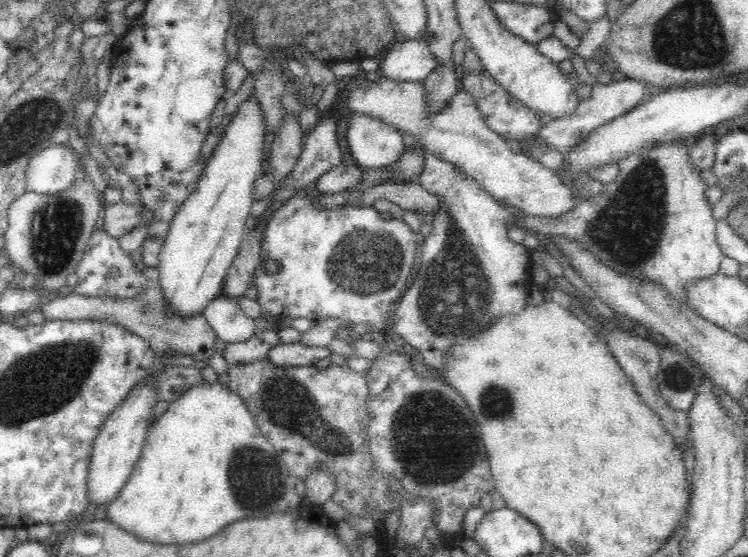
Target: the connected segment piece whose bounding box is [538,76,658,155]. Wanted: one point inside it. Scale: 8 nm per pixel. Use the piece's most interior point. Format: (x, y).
(607, 101)

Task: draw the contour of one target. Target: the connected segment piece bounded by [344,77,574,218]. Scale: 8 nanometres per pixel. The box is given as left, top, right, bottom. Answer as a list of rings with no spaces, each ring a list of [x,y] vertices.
[[[384,77],[377,78],[373,82],[362,82],[352,90],[344,102],[349,111],[358,114],[366,114],[372,118],[390,125],[400,131],[408,142],[419,144],[426,155],[432,154],[435,158],[448,162],[461,170],[466,176],[472,177],[480,187],[500,203],[511,204],[511,209],[517,213],[540,217],[549,216],[556,218],[564,214],[566,210],[574,208],[572,192],[562,183],[555,171],[544,167],[542,164],[520,153],[516,145],[506,140],[502,135],[490,130],[486,124],[480,109],[477,107],[474,97],[460,85],[457,94],[448,100],[448,106],[442,110],[429,110],[426,100],[424,82],[396,81]]]

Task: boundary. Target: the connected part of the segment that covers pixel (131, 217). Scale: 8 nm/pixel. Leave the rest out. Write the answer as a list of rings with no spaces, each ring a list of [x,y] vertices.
[[[119,201],[110,205],[105,203],[100,217],[100,225],[106,235],[119,239],[124,234],[128,234],[132,228],[136,228],[142,222],[140,209],[132,204],[126,204]]]

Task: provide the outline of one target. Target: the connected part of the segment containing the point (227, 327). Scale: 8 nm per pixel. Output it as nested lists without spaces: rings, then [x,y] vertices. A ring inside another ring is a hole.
[[[225,296],[214,298],[202,313],[217,338],[226,343],[244,342],[257,330],[254,319],[246,316],[237,302]]]

